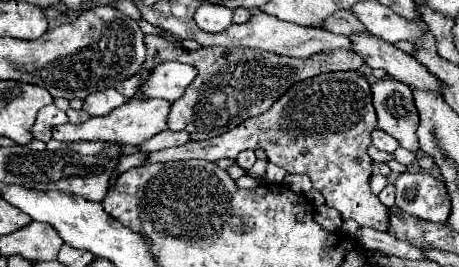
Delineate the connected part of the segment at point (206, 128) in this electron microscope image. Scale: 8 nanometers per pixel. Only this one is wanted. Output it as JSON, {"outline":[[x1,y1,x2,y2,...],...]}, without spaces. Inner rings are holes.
{"outline":[[144,36,148,54,148,66,156,66,160,62,188,62,198,68,196,84,192,84,182,98,178,98,168,114,170,130,186,130,192,140,206,140,212,136,220,136,226,130,238,126,242,120,266,112,272,102,284,94,292,84,324,74,324,72,342,72,342,70,360,70,364,60,352,50,332,50,324,54,314,54,312,58,290,58,280,54,268,54,266,50,256,48,200,48,200,50,184,50,176,48,162,36]]}

